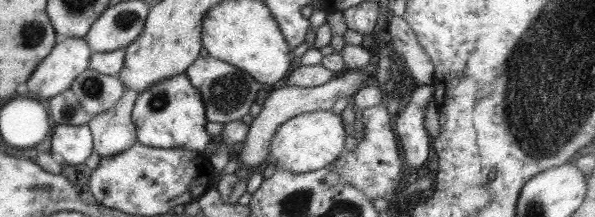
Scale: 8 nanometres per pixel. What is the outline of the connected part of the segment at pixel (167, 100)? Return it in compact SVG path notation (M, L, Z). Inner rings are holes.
M186 72L152 84L137 96L132 122L136 126L137 142L152 148L188 148L204 155L211 142L206 131L206 108L202 96L190 82Z

